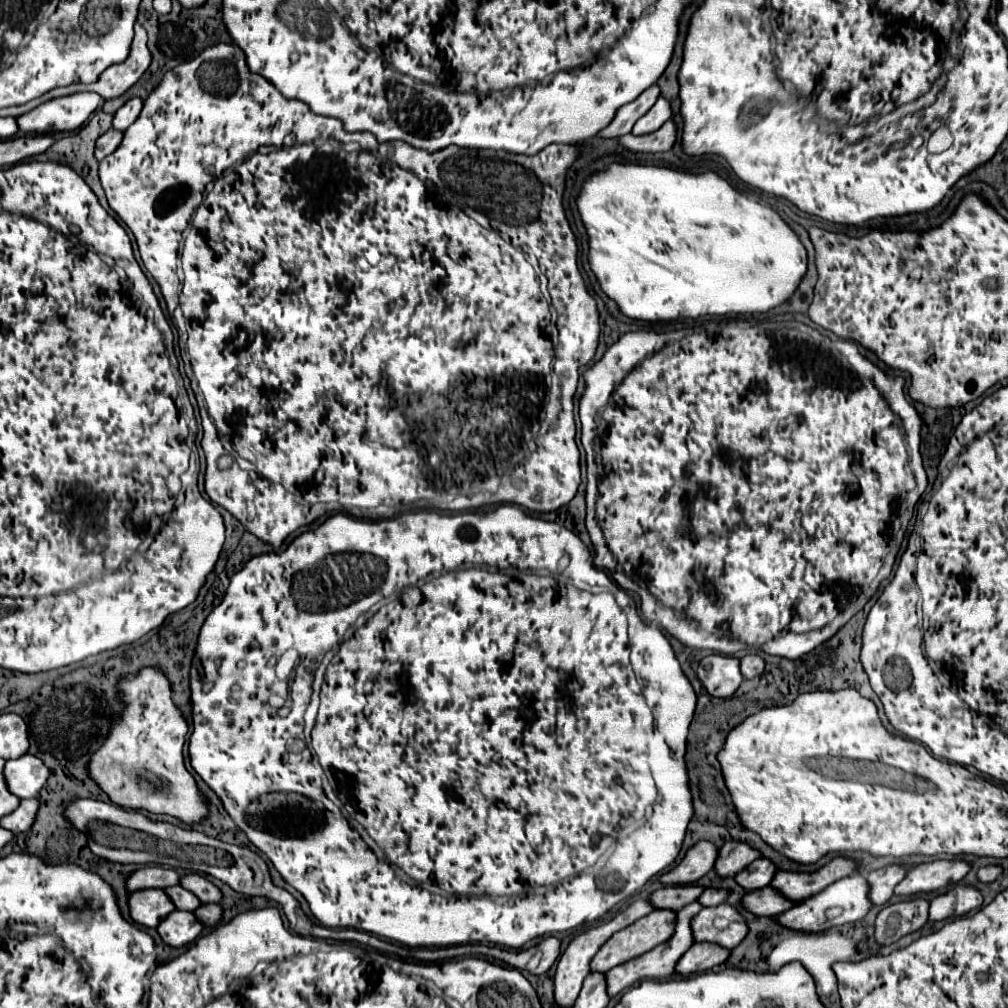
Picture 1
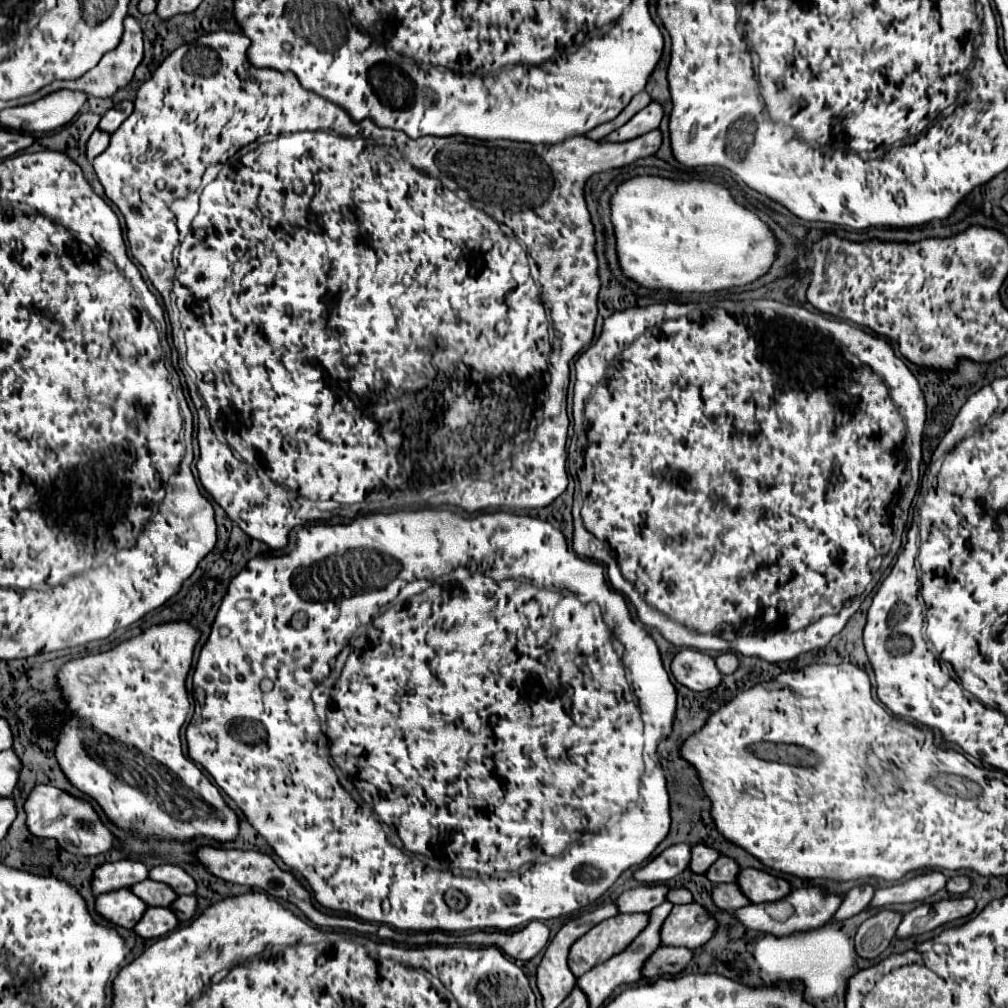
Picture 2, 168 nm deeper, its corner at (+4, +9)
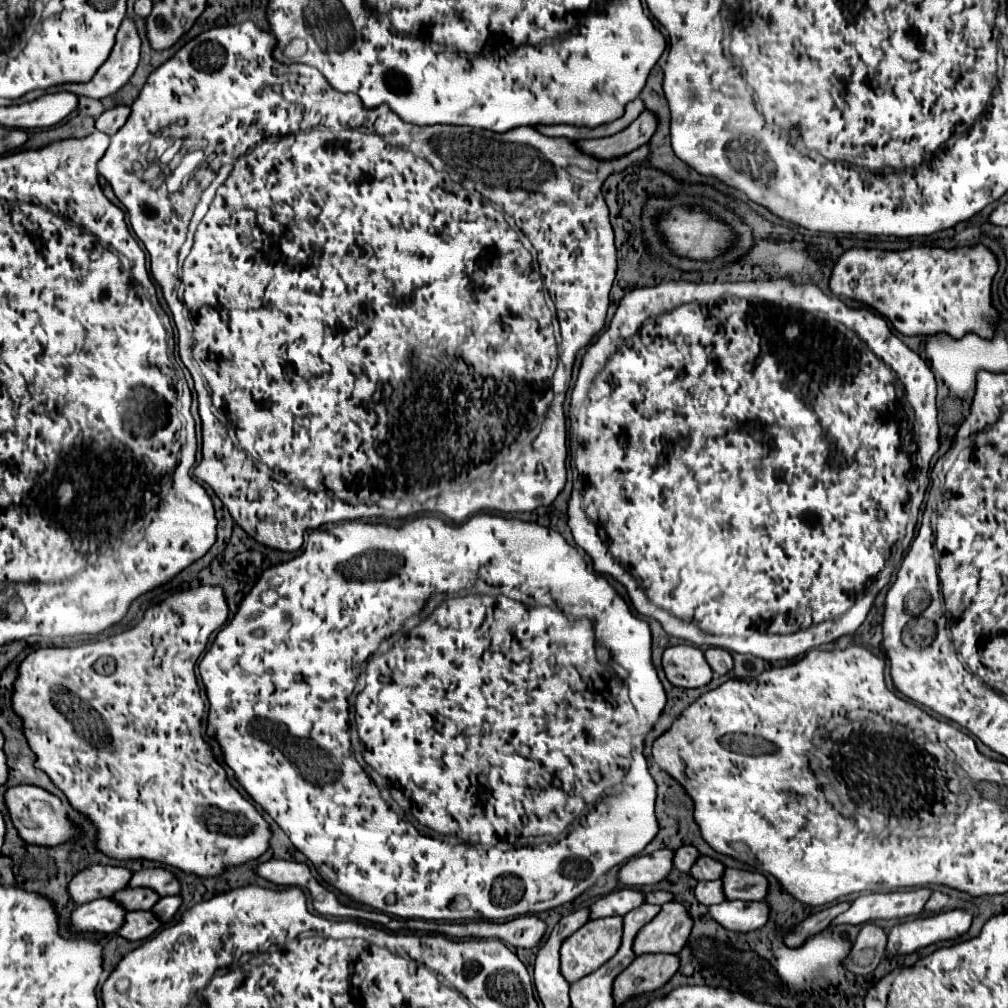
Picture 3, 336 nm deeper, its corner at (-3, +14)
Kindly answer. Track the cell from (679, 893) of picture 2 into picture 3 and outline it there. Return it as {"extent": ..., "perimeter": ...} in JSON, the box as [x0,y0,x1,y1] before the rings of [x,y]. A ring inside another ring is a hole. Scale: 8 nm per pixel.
{"extent":[646,890,672,904],"perimeter":[[[650,890],[648,894],[646,894],[646,898],[648,898],[648,902],[650,904],[664,904],[664,902],[670,902],[672,900],[672,892],[664,892],[664,890]]]}

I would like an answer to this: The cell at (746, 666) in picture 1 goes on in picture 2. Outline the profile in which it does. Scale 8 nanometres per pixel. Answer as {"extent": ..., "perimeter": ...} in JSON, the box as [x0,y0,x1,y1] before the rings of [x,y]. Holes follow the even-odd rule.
{"extent":[715,653,737,675],"perimeter":[[[721,653],[715,657],[715,665],[721,675],[731,675],[737,669],[737,657],[735,653]]]}

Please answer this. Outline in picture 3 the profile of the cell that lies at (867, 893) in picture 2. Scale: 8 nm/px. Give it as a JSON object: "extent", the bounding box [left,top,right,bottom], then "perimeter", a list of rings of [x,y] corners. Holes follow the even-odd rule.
{"extent":[784,902,852,948],"perimeter":[[[838,902],[838,904],[830,906],[830,908],[824,908],[822,912],[814,914],[814,916],[808,916],[792,934],[786,934],[786,936],[784,936],[784,942],[786,942],[788,946],[792,946],[792,948],[794,948],[794,946],[800,946],[808,936],[814,936],[814,934],[826,930],[826,928],[832,924],[832,920],[834,920],[838,914],[846,912],[850,906],[852,906],[852,902]]]}

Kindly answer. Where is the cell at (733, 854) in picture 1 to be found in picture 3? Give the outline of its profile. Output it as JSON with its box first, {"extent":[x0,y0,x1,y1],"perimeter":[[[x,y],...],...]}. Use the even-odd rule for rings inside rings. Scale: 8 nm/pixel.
{"extent":[674,844,700,872],"perimeter":[[[690,844],[682,846],[674,854],[674,868],[678,868],[680,872],[690,872],[692,862],[696,862],[698,856],[700,856],[700,852],[696,846],[690,846]]]}

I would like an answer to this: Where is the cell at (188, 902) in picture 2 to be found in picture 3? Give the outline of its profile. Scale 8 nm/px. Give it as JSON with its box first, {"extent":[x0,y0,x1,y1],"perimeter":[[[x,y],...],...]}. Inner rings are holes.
{"extent":[152,896,182,922],"perimeter":[[[164,896],[164,898],[160,898],[160,900],[156,902],[156,906],[152,908],[152,912],[154,912],[156,916],[160,916],[160,920],[170,922],[170,920],[174,918],[174,914],[178,912],[180,904],[182,904],[182,898],[180,898],[180,896]]]}

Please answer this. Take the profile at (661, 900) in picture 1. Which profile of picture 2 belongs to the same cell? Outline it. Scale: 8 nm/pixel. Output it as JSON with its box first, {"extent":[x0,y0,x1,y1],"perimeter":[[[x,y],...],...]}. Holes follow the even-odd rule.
{"extent":[615,885,669,913],"perimeter":[[[639,885],[621,893],[615,899],[615,905],[619,913],[647,913],[665,901],[667,891],[669,887],[665,885]]]}

